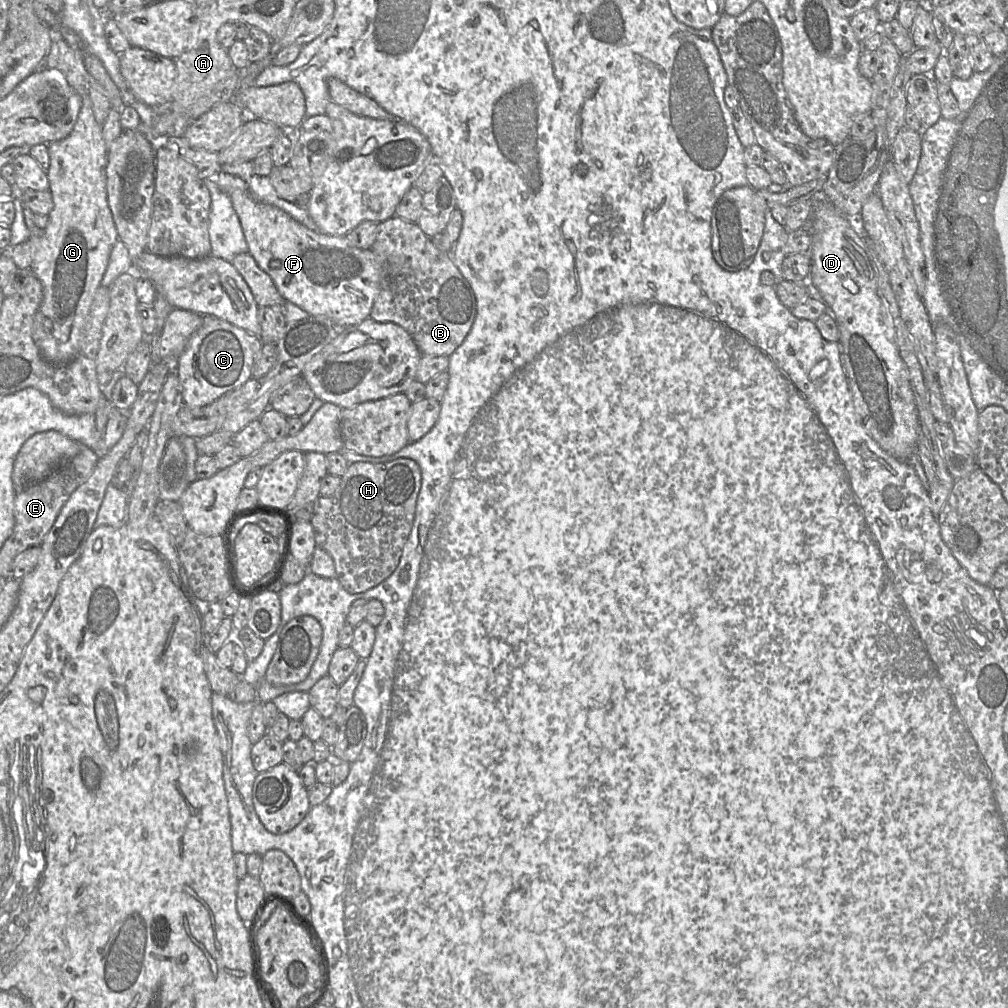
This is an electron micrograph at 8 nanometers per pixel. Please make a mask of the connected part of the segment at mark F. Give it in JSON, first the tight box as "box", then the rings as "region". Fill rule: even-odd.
{"box":[229,190,388,326],"region":[[[246,190],[229,193],[247,242],[248,253],[274,282],[280,295],[311,316],[325,316],[343,326],[354,326],[370,318],[372,306],[388,277],[388,266],[371,250],[353,247],[345,236],[331,236],[312,231],[287,213],[254,198]]]}

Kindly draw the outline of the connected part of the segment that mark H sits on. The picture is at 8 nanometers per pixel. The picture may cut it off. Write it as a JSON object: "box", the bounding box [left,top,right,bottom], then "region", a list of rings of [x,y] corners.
{"box":[311,458,422,593],"region":[[[398,458],[383,463],[349,463],[341,477],[338,490],[329,497],[319,497],[314,502],[311,524],[316,546],[333,558],[336,578],[349,593],[362,593],[379,585],[396,570],[406,541],[412,530],[416,502],[422,484],[418,463],[410,458]]]}

